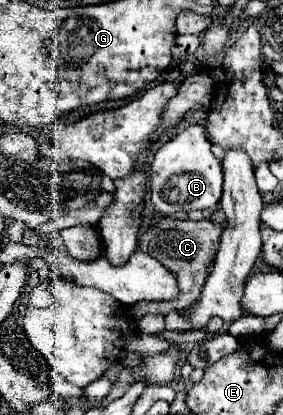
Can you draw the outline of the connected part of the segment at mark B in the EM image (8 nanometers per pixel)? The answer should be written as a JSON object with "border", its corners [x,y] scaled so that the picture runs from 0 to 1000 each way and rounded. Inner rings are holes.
{"border":[[[671,299],[580,342],[530,390],[530,482],[565,516],[622,520],[671,506],[756,501],[784,472],[784,400],[749,371],[721,304]]]}

